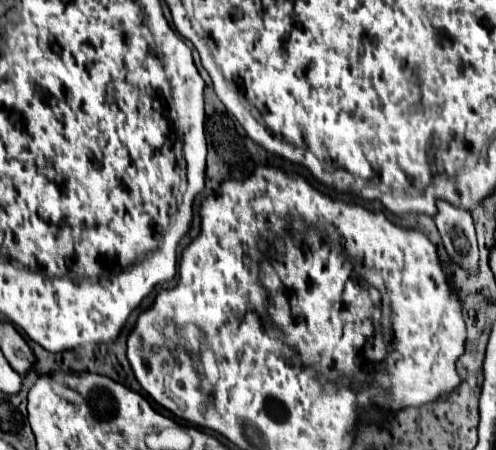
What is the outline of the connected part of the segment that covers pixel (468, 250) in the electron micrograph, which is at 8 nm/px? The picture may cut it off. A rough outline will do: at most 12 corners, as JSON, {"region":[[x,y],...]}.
{"region":[[438,200],[434,220],[448,256],[478,274],[470,212]]}

